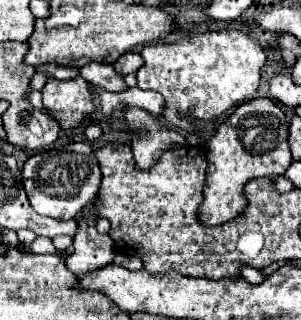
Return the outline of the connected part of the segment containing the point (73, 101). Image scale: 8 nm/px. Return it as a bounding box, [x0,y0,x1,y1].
[41,77,95,131]

